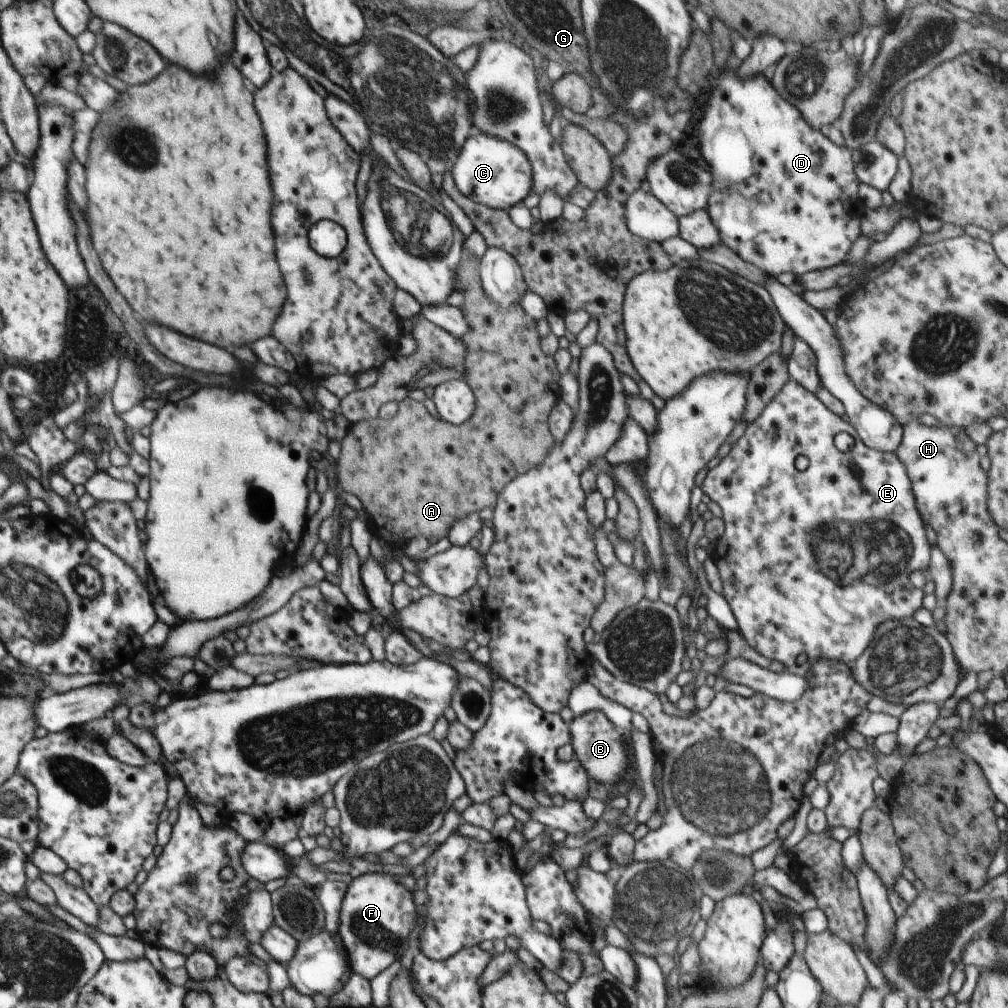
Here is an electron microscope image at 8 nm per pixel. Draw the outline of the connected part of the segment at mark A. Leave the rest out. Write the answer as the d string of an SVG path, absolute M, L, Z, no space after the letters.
M463 250L461 256L461 264L457 271L455 286L458 286L457 290L464 291L466 295L461 308L467 318L469 332L462 339L462 342L468 349L469 354L467 355L465 366L460 370L476 397L476 408L473 416L464 424L453 425L442 419L432 417L424 407L423 402L406 397L399 402L398 412L393 418L389 420L381 419L380 417L376 417L375 419L362 419L360 422L351 425L350 432L342 439L341 453L336 460L338 486L341 487L341 492L343 494L351 492L361 500L367 516L367 529L370 530L373 537L384 539L392 548L405 547L407 542L411 538L418 536L418 534L422 534L427 539L434 538L434 542L436 542L436 540L448 536L449 530L456 521L463 519L470 513L478 513L480 510L486 510L486 508L493 509L501 490L518 475L524 474L531 468L538 466L547 457L549 450L556 441L550 432L548 417L551 409L559 405L558 390L559 378L561 376L556 369L556 362L553 357L549 357L542 352L541 339L536 330L535 320L521 307L520 303L514 303L508 310L504 310L502 307L495 305L486 296L486 293L483 292L483 286L480 284L481 280L479 272L477 271L479 264L472 262L465 254L465 250Z

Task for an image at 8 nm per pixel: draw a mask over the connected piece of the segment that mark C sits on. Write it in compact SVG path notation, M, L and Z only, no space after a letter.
M491 134L467 138L450 172L462 194L494 210L508 211L533 190L533 166L528 155L514 143Z

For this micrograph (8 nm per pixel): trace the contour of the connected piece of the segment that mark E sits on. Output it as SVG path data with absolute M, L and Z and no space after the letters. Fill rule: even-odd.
M790 379L781 389L778 394L775 394L775 397L771 400L770 403L768 403L768 406L762 411L762 414L754 422L751 422L747 425L743 437L740 437L736 444L734 444L728 453L727 456L721 459L720 463L711 470L708 471L703 484L701 485L701 489L703 490L703 494L707 494L711 500L714 500L716 504L720 505L720 508L723 512L723 520L724 520L724 534L718 539L716 542L716 548L714 552L714 562L716 566L718 567L721 580L723 582L723 597L728 601L728 604L730 605L731 611L733 612L733 615L735 616L735 619L737 620L737 626L736 629L739 632L739 634L746 640L758 654L762 654L762 656L766 656L766 658L770 658L770 660L778 660L778 662L782 662L784 664L785 668L784 670L788 671L789 673L805 677L806 673L809 672L809 668L818 660L820 657L826 657L831 658L843 663L853 664L857 658L863 654L864 650L868 648L872 642L873 638L875 637L875 634L877 632L877 629L879 628L879 625L881 625L883 622L889 621L889 620L902 620L902 619L910 619L912 618L912 615L918 608L922 607L922 598L924 598L925 594L922 590L914 587L912 585L912 582L910 581L909 575L912 572L916 572L916 570L923 570L925 574L928 574L929 570L929 562L931 561L931 545L928 543L928 539L926 539L926 531L924 530L925 522L922 520L922 517L920 516L920 513L918 512L916 501L913 495L912 485L910 477L908 476L906 467L902 462L900 462L900 459L898 458L898 455L896 453L885 453L876 449L871 449L867 444L864 444L862 442L862 439L858 436L858 433L856 432L856 429L850 424L850 422L841 416L838 416L837 414L834 414L829 408L826 408L824 406L824 403L813 393L809 390L806 390L803 386L800 386L798 382L796 382L794 379ZM839 432L847 432L854 438L855 443L853 446L853 449L851 449L848 452L841 452L838 450L838 448L834 445L834 436L838 434ZM798 456L806 456L809 460L809 466L806 470L800 471L796 466L794 465L794 461ZM830 520L848 520L848 524L850 524L850 528L848 526L822 526L822 524L826 524L826 522L830 522ZM818 564L822 566L822 572L826 572L826 576L830 576L830 578L838 578L838 582L840 584L850 584L850 582L868 582L868 584L874 584L874 586L878 586L878 588L874 588L874 586L868 586L868 584L850 584L850 586L838 586L836 582L832 582L830 578L826 578L820 570L818 570ZM800 654L806 654L807 659L803 664L798 664L798 656Z

